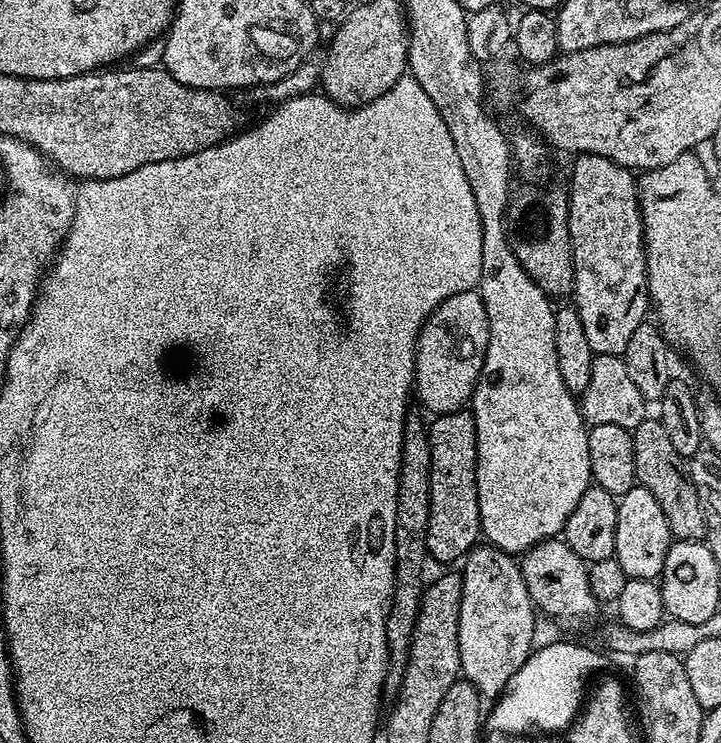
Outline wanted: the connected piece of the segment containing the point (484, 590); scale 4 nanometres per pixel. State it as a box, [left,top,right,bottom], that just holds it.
[458,542,538,698]

